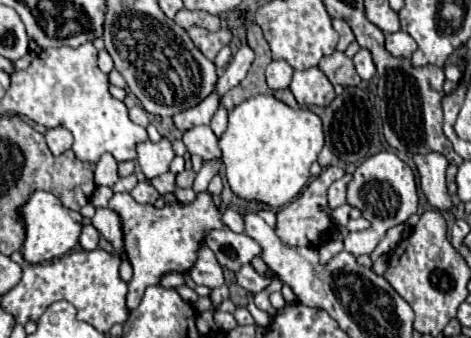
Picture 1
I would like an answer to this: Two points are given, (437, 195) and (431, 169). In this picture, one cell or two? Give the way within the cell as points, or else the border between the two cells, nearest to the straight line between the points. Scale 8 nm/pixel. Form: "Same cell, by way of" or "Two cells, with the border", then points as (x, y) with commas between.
Same cell, by way of (435, 182)

